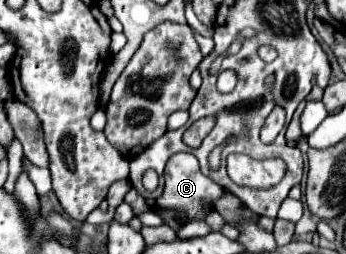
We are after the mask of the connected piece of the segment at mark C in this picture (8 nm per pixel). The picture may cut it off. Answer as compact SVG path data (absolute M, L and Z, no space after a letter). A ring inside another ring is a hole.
M177 153L167 161L165 167L165 189L157 199L157 205L163 209L179 209L189 215L189 219L203 219L207 211L213 209L213 199L223 195L223 187L213 183L199 171L199 161L191 153Z

